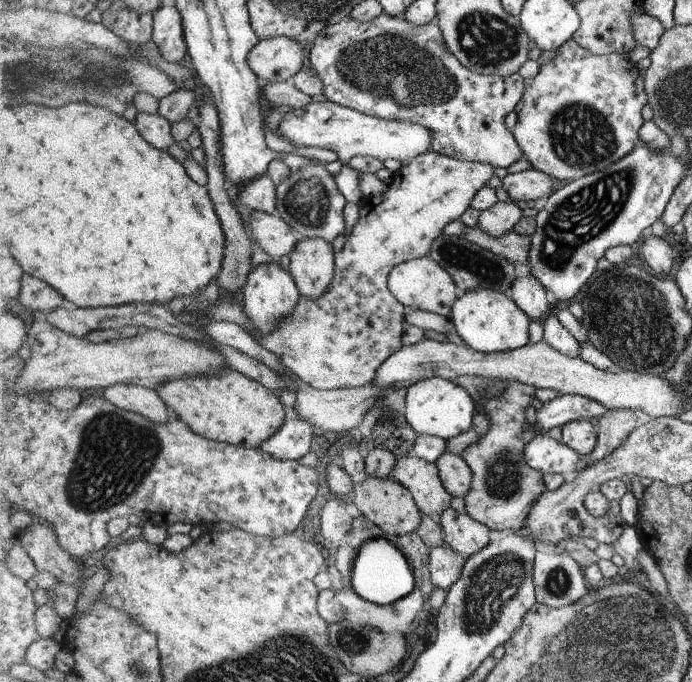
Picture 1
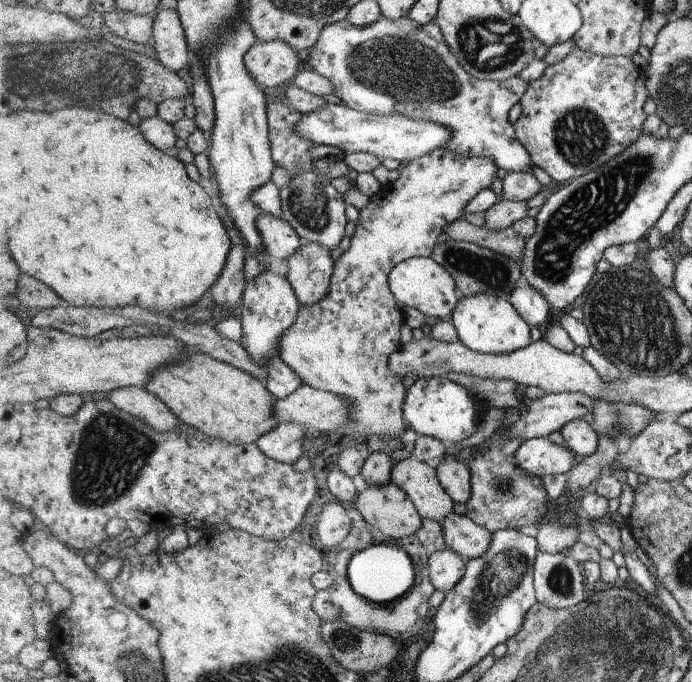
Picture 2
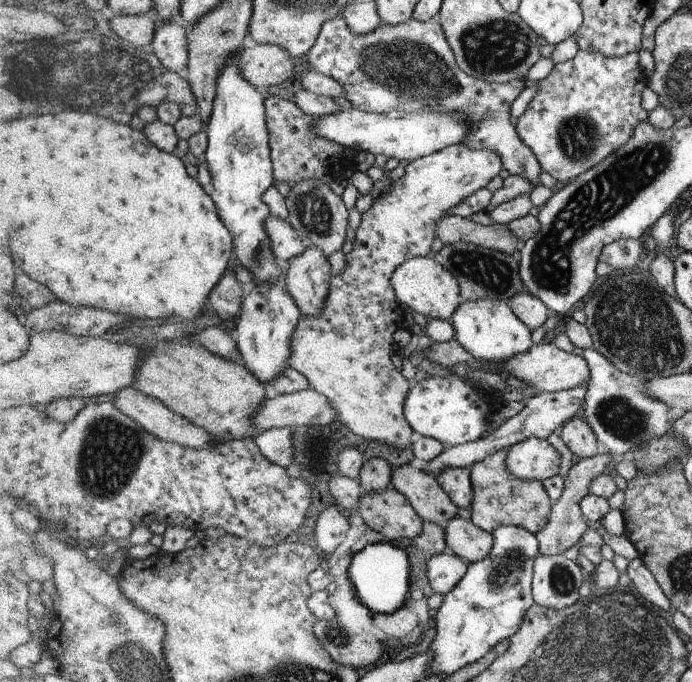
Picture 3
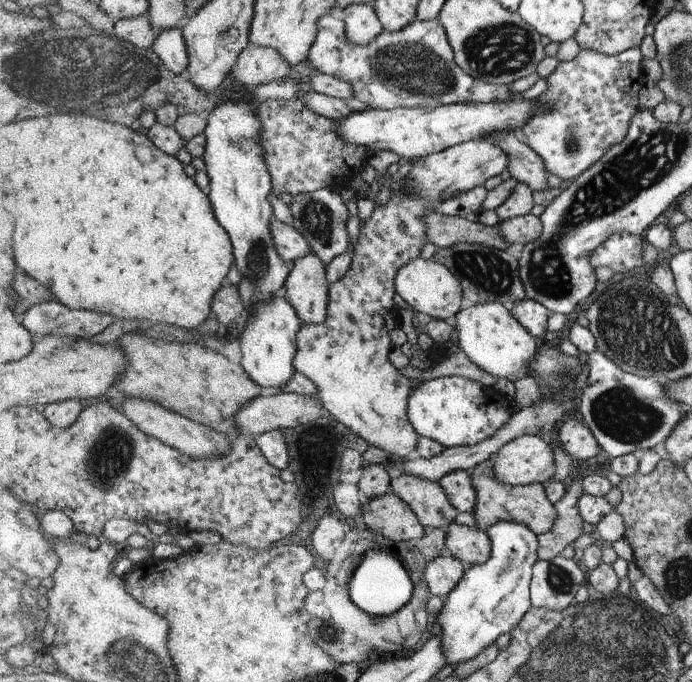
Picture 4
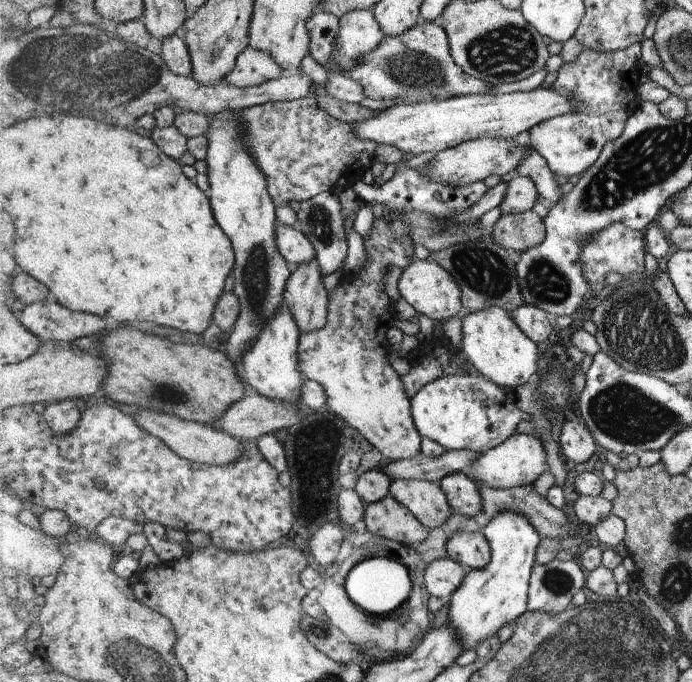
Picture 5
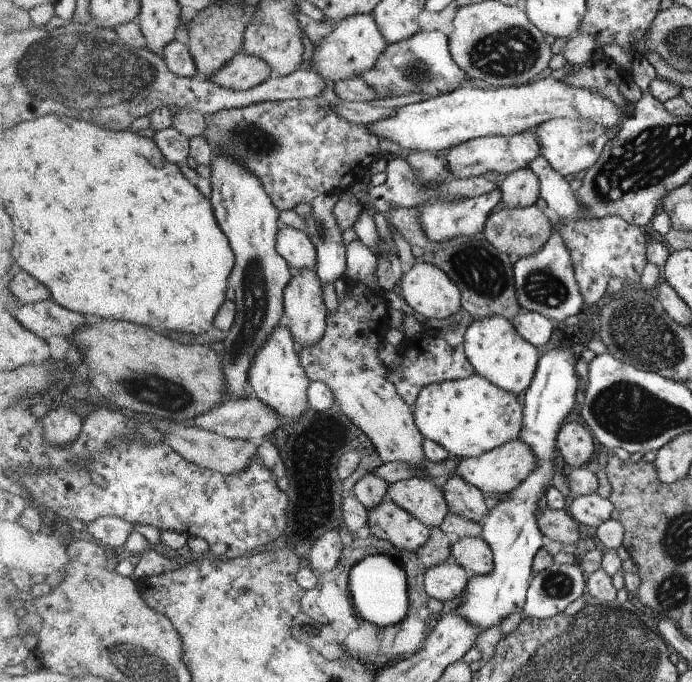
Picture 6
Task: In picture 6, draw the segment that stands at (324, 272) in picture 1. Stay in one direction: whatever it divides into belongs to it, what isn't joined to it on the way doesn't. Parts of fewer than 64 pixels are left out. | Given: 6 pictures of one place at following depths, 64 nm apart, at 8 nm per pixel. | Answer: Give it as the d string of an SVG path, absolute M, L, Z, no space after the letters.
M300 269L285 290L286 326L293 332L297 347L313 345L326 328L326 304L315 269Z

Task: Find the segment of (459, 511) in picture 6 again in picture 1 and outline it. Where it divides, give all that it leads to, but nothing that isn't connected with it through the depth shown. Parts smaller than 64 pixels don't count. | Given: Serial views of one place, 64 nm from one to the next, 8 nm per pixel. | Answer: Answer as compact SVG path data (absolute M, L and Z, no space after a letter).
M444 452L435 463L440 471L441 481L449 493L464 497L473 482L473 472L461 455Z

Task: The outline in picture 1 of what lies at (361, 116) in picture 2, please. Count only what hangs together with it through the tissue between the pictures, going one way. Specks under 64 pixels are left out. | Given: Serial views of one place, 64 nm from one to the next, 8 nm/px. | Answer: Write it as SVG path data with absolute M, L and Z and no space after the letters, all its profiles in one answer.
M328 100L310 101L302 108L286 112L284 120L277 126L277 132L281 138L286 138L298 148L318 146L332 150L336 152L343 165L348 165L353 156L374 156L381 161L386 158L395 158L400 162L412 161L413 158L430 150L434 138L433 131L428 127L381 119Z

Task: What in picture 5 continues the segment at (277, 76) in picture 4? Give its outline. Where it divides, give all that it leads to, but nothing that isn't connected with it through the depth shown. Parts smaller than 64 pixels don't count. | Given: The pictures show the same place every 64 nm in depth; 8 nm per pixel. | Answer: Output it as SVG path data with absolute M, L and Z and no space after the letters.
M248 46L240 55L234 72L226 82L237 87L253 87L284 76L283 68L268 51Z

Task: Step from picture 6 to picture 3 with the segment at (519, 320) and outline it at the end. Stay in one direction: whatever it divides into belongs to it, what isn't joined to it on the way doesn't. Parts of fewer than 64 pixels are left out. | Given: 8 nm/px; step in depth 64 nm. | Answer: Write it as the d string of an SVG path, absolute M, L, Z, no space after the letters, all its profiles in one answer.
M528 290L517 292L508 303L514 314L530 330L540 328L552 314L542 299L528 292Z

